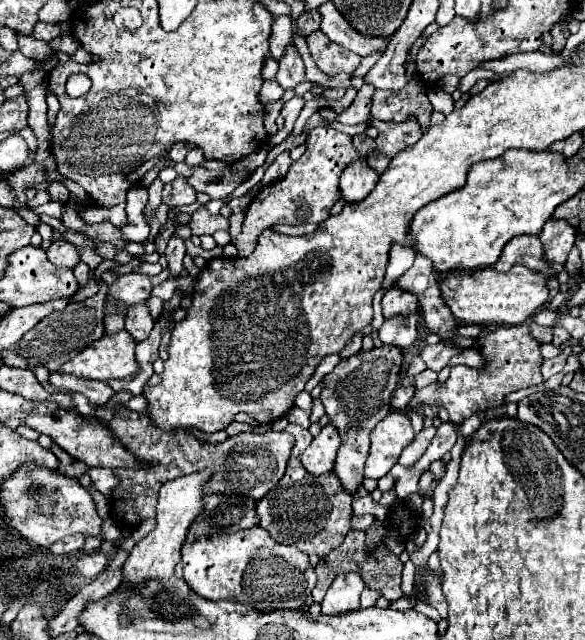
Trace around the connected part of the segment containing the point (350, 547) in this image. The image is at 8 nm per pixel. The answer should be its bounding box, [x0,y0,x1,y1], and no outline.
[313,530,403,602]

